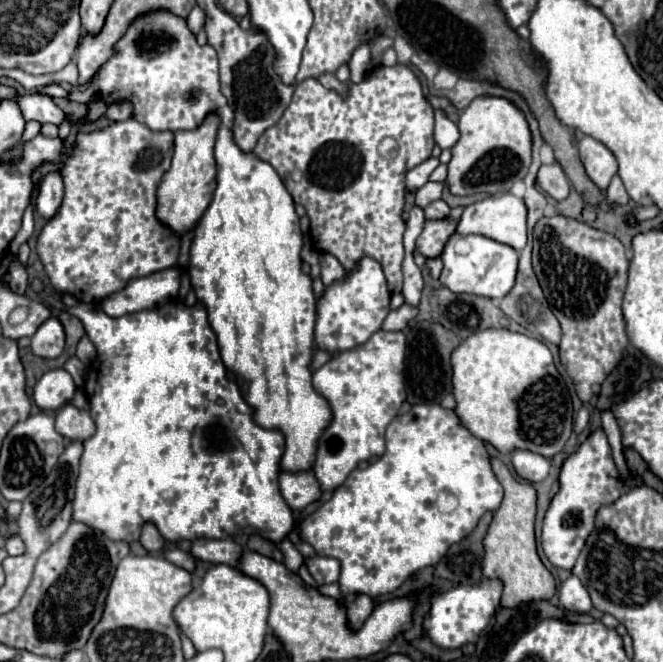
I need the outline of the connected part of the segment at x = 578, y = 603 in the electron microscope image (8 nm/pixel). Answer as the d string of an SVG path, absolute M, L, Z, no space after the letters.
M570 576L568 580L562 582L560 590L560 608L568 610L568 612L590 612L592 608L592 600L588 596L588 590L582 586L582 582L576 576Z

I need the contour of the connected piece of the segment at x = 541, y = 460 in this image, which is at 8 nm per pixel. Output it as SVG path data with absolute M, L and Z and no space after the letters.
M514 450L512 464L516 474L528 482L542 482L550 470L550 460L530 450Z

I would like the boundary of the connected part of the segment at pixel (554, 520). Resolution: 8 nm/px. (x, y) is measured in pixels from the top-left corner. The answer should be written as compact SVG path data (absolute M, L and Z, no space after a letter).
M596 430L586 438L586 442L578 448L578 452L570 454L560 472L560 492L554 496L542 528L542 550L548 560L564 570L572 570L574 562L584 546L586 536L594 528L596 510L600 506L612 504L632 486L642 486L640 478L630 478L628 484L618 480L618 472L612 460L612 450L606 440L604 430Z

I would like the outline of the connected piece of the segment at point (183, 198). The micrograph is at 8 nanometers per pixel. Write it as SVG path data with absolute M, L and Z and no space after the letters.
M208 114L208 118L190 132L176 132L176 148L172 156L170 170L162 176L158 186L156 218L168 226L176 236L186 234L196 226L208 208L212 194L216 190L216 162L214 162L214 140L218 132L218 116Z

